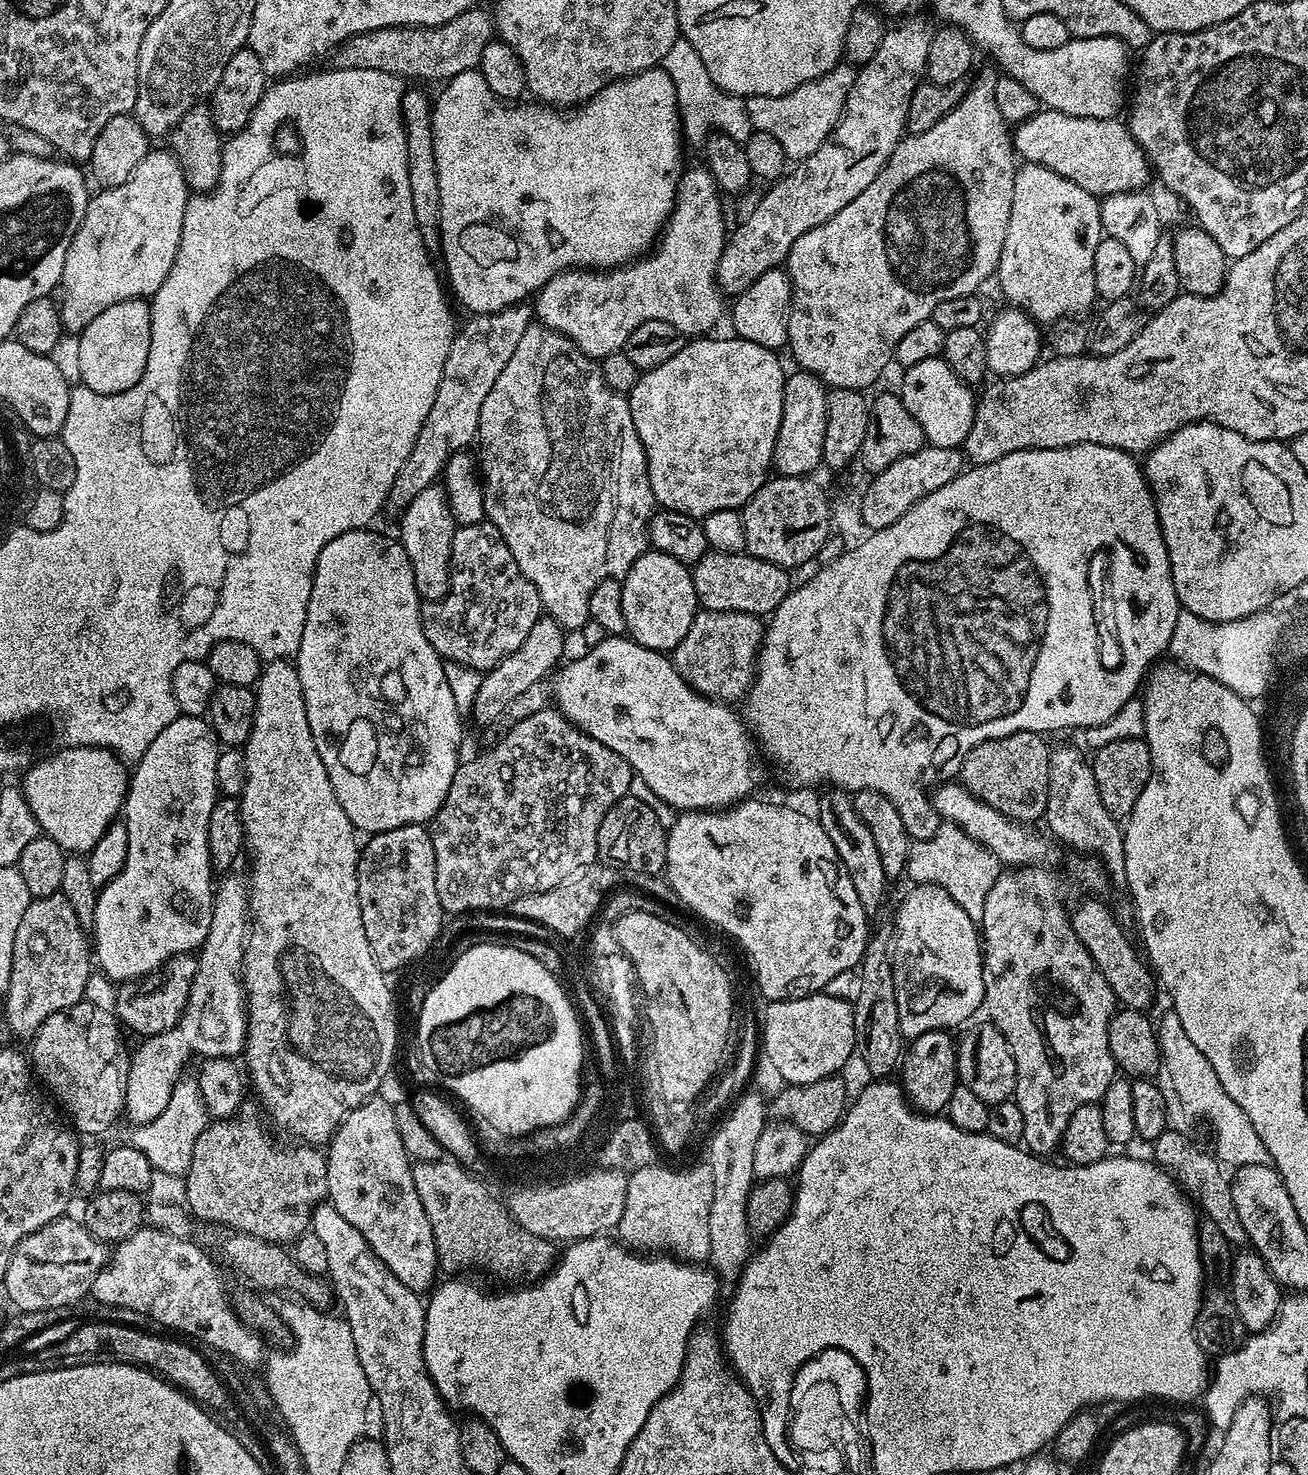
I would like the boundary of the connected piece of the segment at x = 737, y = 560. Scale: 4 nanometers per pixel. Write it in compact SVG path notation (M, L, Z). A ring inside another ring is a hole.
M709 550L690 568L696 602L710 612L745 612L751 616L767 617L788 597L794 587L789 569L780 568L756 556L747 554L722 554Z

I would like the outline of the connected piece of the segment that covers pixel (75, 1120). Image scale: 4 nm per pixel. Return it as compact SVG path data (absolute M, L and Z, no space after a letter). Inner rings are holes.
M85 998L79 1004L70 1006L58 1014L50 1014L50 1018L42 1022L36 1035L31 1037L30 1063L35 1075L50 1096L52 1091L51 1099L59 1105L63 1115L77 1133L85 1132L88 1136L100 1136L103 1132L110 1131L115 1126L116 1119L124 1112L129 1057L126 1052L124 1056L124 1044L120 1041L120 1032L122 1033L121 1025L112 1012L102 1010L102 1006L92 1004Z

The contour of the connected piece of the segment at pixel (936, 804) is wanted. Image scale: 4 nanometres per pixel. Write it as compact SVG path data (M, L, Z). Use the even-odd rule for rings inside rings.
M959 782L941 783L931 793L932 807L945 821L959 824L960 827L974 837L986 850L990 850L1004 866L1040 866L1048 856L1049 837L1036 829L1031 823L1023 820L1011 820L1002 815L994 806L986 806L986 802L976 800ZM940 788L940 789L939 789ZM1044 836L1045 837L1044 837ZM1048 839L1048 840L1047 840Z

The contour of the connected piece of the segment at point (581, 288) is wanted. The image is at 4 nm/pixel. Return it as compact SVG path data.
M707 167L692 168L683 173L680 177L680 188L676 191L676 205L672 208L672 215L669 216L667 224L664 225L654 247L643 258L634 260L630 264L625 264L619 268L609 268L607 270L585 270L583 268L570 268L566 272L559 272L554 278L550 278L550 282L546 282L546 286L542 286L540 291L534 297L534 316L543 327L554 330L558 334L562 334L570 340L578 348L582 350L582 354L593 358L603 358L621 351L626 342L626 338L630 338L630 334L634 334L634 330L638 330L638 326L642 326L646 322L670 322L670 326L674 326L674 330L678 330L685 338L700 338L708 332L720 320L720 315L725 315L726 303L725 297L722 295L720 287L716 285L716 271L718 270L718 258L722 258L722 250L726 243L726 227L724 228L724 208L720 205L722 201L722 193L717 188L712 175L708 173Z

